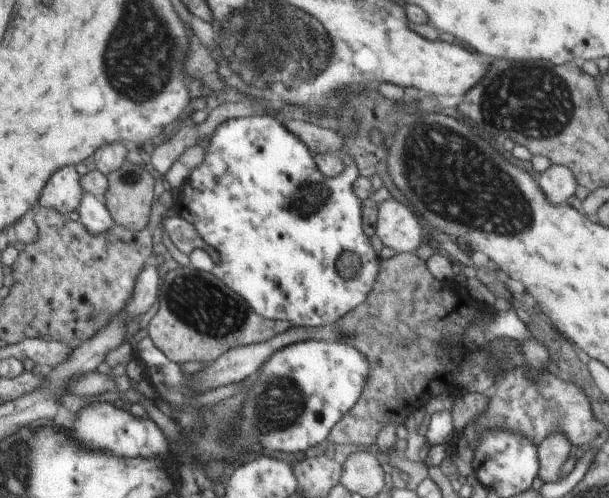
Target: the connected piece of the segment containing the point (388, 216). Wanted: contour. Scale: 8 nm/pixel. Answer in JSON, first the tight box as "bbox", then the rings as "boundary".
{"bbox":[374,197,425,253],"boundary":[[[391,197],[379,202],[376,208],[374,232],[382,246],[396,253],[414,253],[421,240],[425,240],[417,214]]]}

